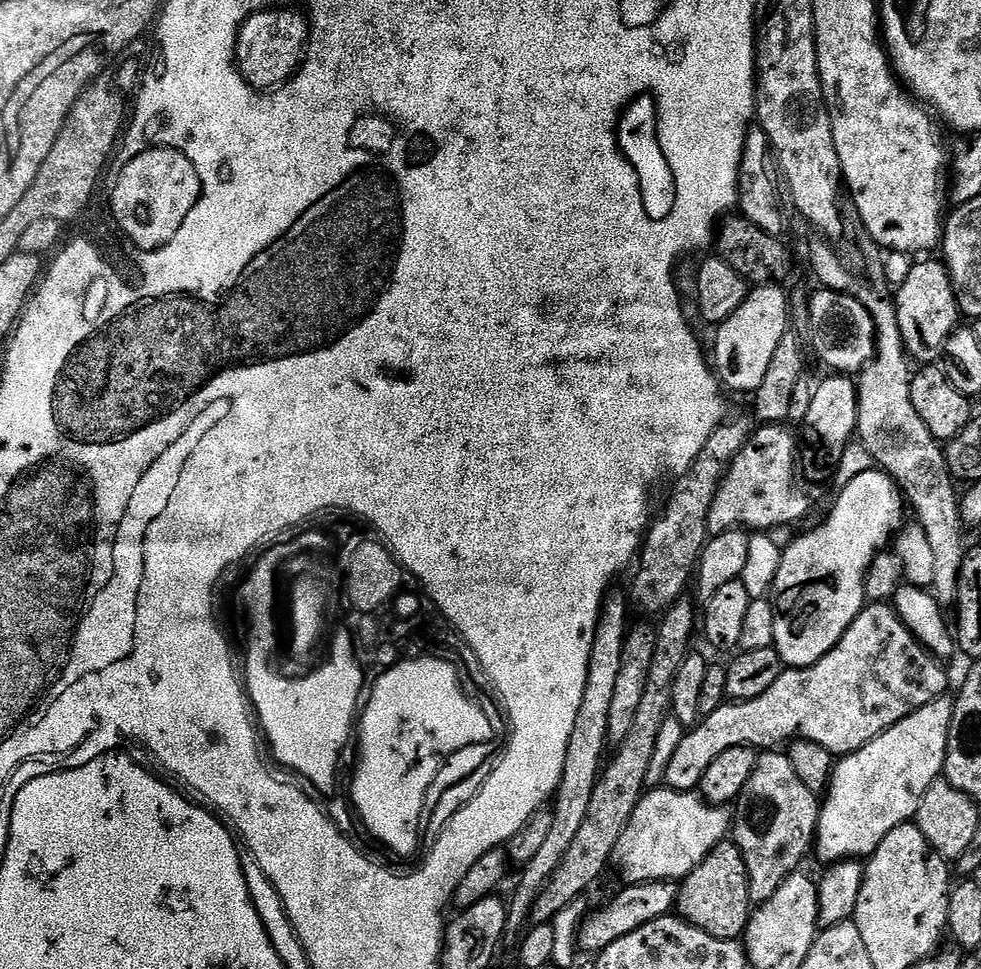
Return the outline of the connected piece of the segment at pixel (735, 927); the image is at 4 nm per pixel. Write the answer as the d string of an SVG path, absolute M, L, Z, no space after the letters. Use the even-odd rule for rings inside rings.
M734 842L720 844L691 874L679 881L676 908L679 915L698 930L706 930L706 934L714 934L714 938L740 940L754 911L740 847Z

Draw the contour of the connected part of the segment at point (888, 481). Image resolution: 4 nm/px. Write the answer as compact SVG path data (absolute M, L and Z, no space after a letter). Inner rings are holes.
M883 470L858 474L839 489L828 517L817 528L789 539L780 554L778 574L772 583L770 599L774 610L774 647L781 661L790 668L809 668L843 638L854 618L866 606L864 578L877 552L887 549L905 523L906 501L892 477Z

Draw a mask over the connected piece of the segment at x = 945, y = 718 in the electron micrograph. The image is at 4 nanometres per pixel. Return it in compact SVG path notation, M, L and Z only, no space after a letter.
M942 695L890 726L890 730L862 746L857 752L841 756L833 763L832 777L828 791L823 793L820 817L816 823L814 856L824 860L825 865L834 864L838 860L867 858L874 854L874 850L878 850L882 838L886 838L890 830L915 821L916 811L926 790L930 790L935 780L941 779L944 771L951 717L952 700L947 695Z

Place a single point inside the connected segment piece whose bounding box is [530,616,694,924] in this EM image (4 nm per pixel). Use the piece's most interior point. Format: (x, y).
(622, 781)

